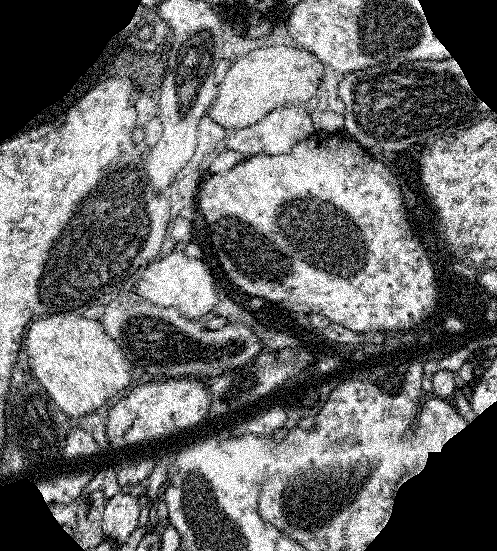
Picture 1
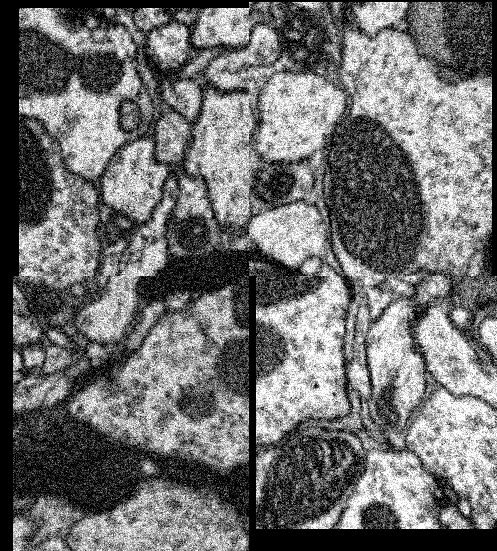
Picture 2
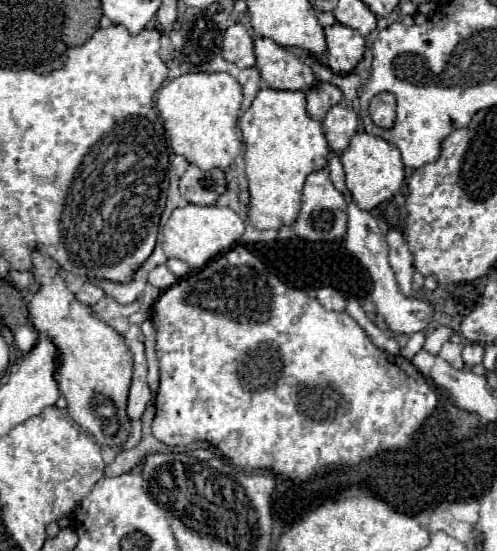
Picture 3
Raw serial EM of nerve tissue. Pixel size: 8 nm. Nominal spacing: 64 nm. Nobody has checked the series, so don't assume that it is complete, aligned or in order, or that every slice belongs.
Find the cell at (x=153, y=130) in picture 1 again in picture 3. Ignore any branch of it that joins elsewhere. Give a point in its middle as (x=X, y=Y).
(x=89, y=294)

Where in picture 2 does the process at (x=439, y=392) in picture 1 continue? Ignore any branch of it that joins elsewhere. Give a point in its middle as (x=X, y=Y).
(x=33, y=355)

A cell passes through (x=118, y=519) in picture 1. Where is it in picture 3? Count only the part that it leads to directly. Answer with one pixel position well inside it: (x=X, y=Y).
(x=350, y=13)

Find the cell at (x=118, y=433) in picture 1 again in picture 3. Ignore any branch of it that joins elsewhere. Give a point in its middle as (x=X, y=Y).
(x=282, y=145)

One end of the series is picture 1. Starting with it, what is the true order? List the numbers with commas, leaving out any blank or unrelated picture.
1, 2, 3

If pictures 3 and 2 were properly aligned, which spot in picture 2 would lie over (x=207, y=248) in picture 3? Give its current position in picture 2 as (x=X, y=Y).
(x=283, y=249)

